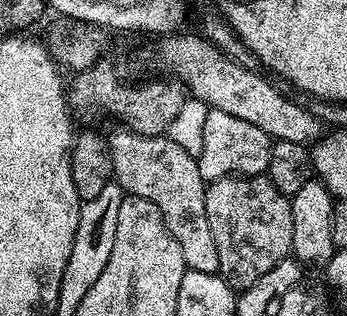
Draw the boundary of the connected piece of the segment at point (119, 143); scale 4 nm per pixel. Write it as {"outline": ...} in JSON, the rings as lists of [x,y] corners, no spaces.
{"outline":[[[131,130],[119,131],[107,137],[115,183],[125,193],[152,200],[154,206],[162,210],[162,218],[170,234],[174,234],[174,242],[182,246],[185,269],[219,273],[218,246],[214,246],[214,234],[210,234],[210,221],[206,219],[206,182],[198,170],[197,157],[186,154],[186,150],[167,135],[143,136]]]}

